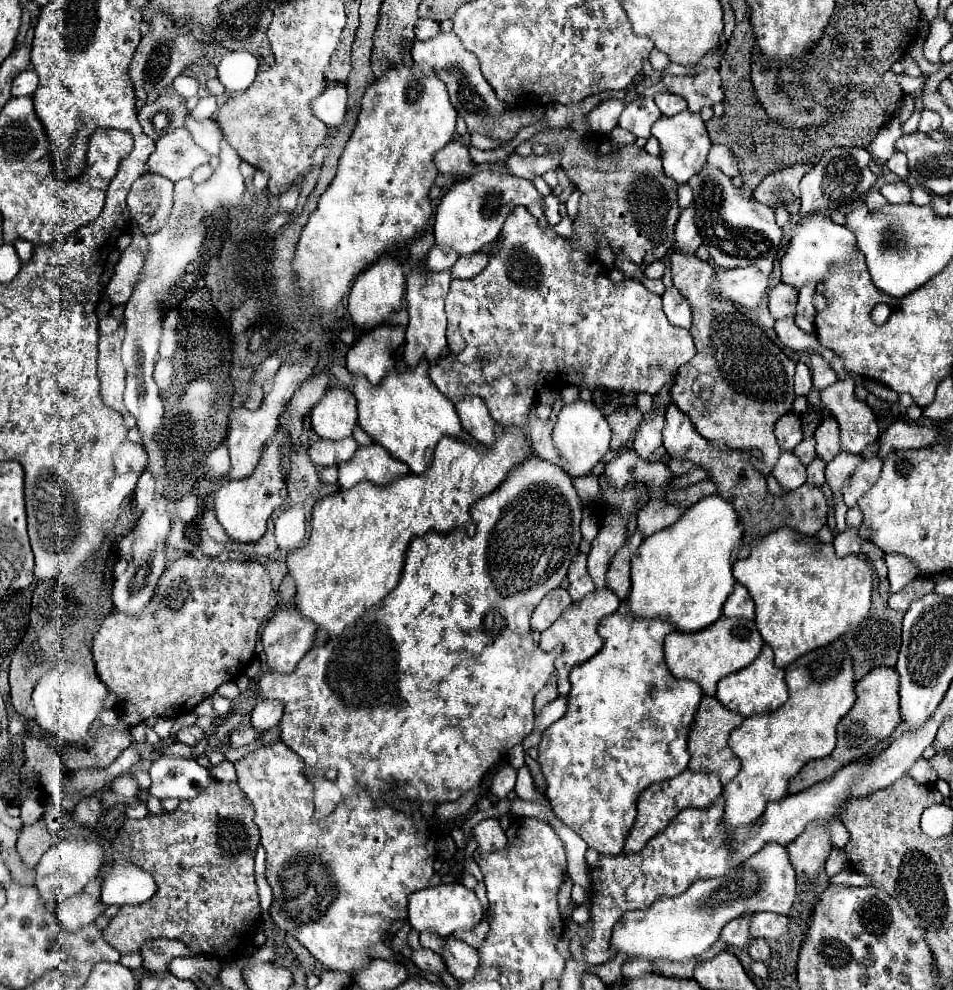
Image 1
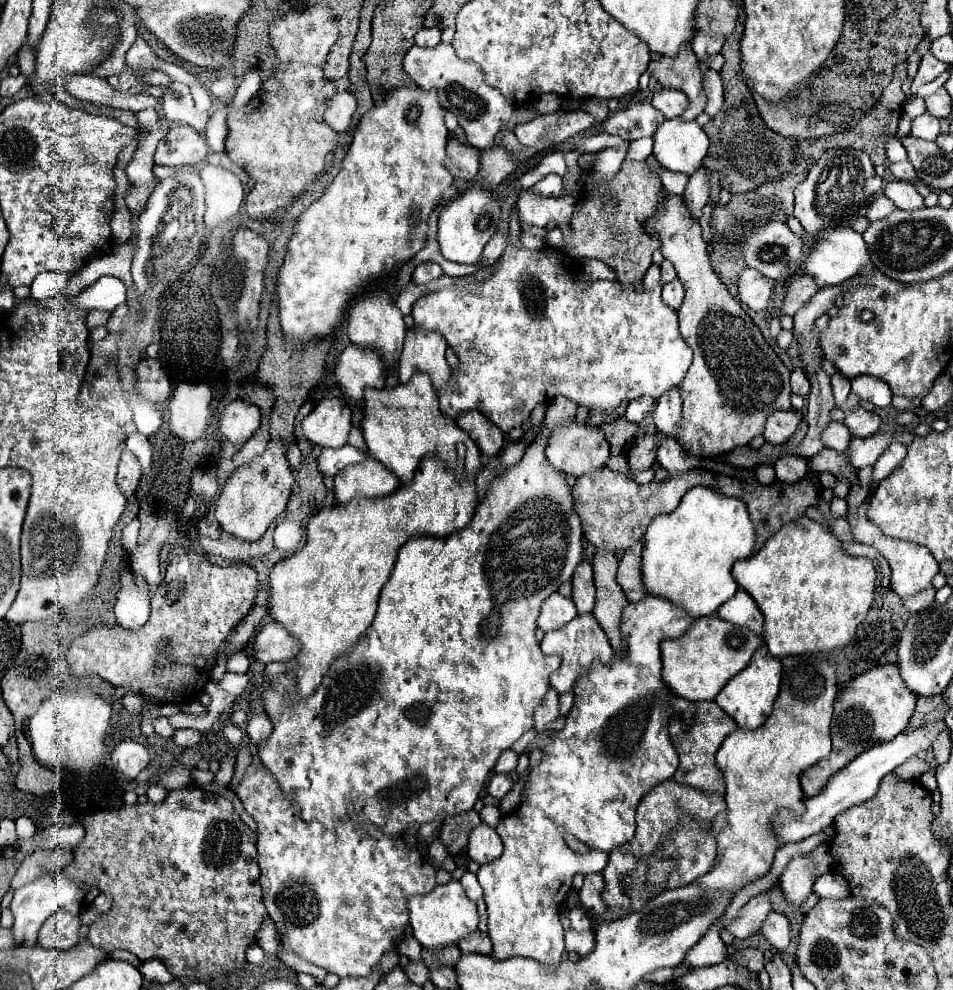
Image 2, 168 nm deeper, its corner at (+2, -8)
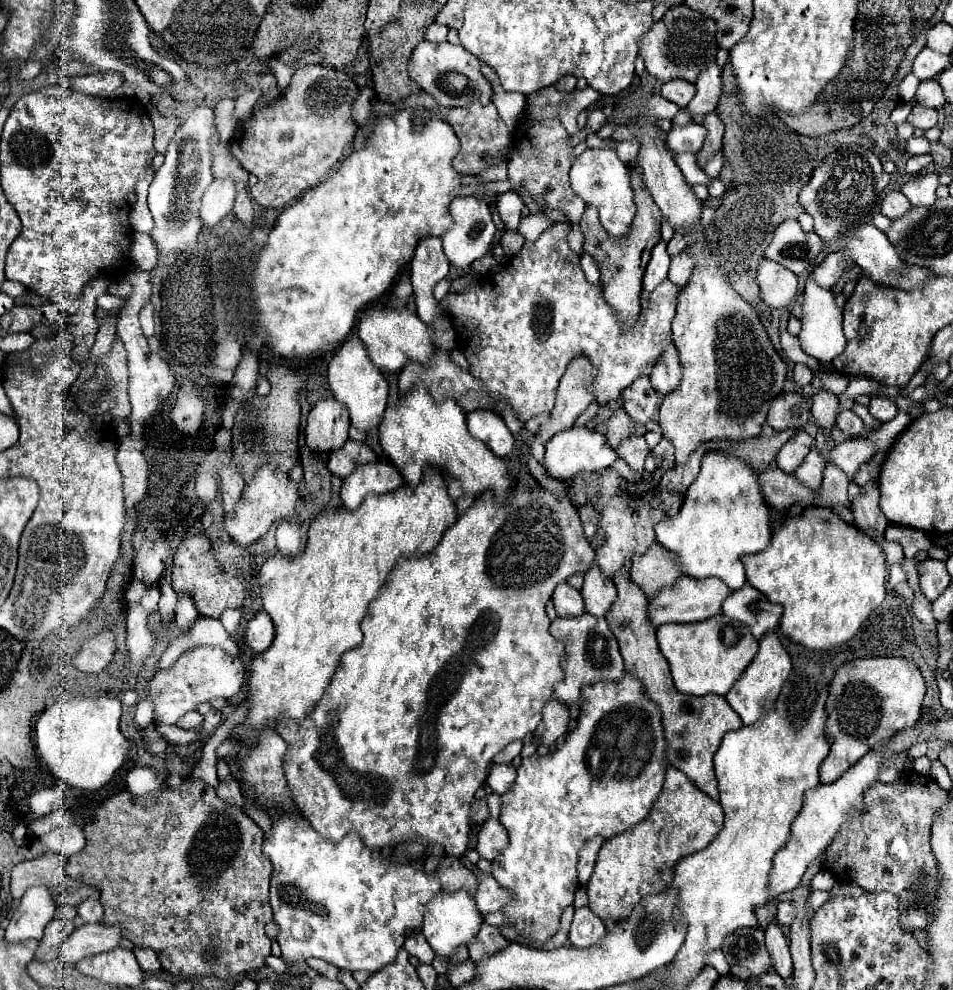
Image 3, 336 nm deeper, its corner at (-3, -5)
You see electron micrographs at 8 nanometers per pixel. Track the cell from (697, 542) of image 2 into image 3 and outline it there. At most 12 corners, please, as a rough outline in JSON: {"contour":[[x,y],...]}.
{"contour":[[704,455],[656,541],[680,573],[740,589],[770,543],[756,473]]}

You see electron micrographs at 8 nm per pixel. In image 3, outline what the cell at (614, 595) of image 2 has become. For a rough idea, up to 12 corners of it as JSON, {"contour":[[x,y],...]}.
{"contour":[[624,569],[606,621],[662,711],[670,765],[718,801],[712,757],[742,727],[720,695],[674,689],[646,595]]}

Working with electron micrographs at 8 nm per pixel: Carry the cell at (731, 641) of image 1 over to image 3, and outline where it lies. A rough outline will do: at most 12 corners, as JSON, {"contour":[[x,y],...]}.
{"contour":[[722,613],[656,631],[676,689],[726,695],[758,651]]}

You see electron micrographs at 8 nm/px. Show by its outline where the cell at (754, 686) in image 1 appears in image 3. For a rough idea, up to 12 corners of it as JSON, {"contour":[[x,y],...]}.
{"contour":[[774,631],[724,697],[744,725],[776,701],[792,671]]}

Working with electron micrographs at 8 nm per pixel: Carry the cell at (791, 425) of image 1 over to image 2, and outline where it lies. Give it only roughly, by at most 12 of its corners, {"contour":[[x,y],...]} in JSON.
{"contour":[[771,412],[763,438],[783,444],[801,424],[799,412]]}

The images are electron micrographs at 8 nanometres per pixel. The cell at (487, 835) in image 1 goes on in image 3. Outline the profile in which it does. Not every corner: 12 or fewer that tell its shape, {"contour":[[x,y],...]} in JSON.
{"contour":[[498,819],[478,833],[476,851],[494,861],[506,849],[508,835]]}

